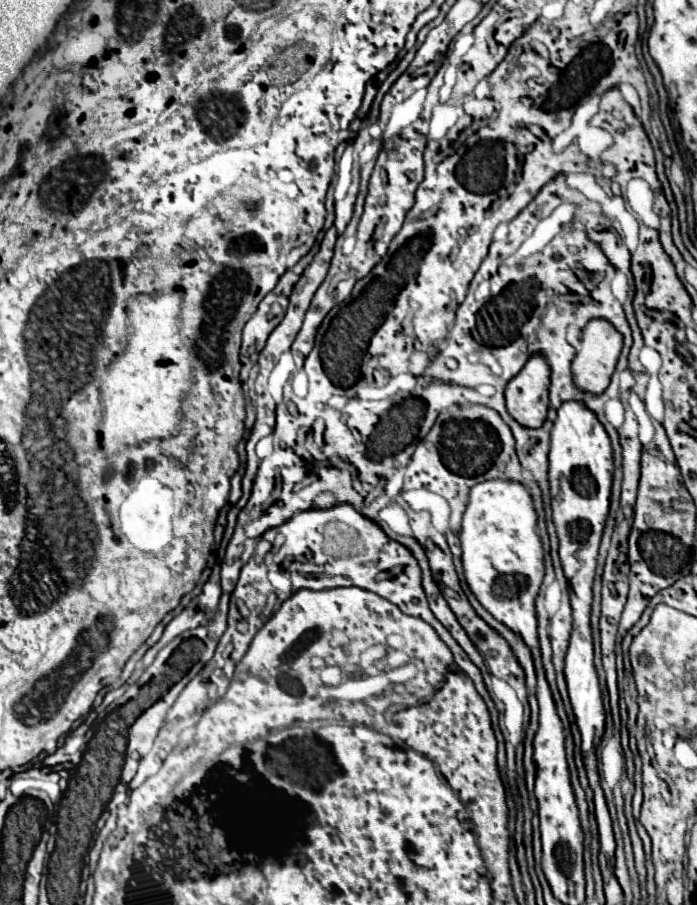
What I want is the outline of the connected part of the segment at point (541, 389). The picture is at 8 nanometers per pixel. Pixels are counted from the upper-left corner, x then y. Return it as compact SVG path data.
M532 355L522 371L508 381L506 407L522 427L540 427L548 411L550 369L542 355Z

